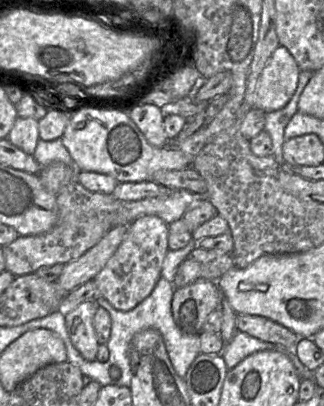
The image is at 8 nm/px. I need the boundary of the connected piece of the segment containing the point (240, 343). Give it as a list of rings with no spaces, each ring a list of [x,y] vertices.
[[[237,331],[233,339],[224,345],[221,355],[228,367],[232,369],[247,356],[264,350],[284,350],[280,345],[261,341],[247,333]]]

